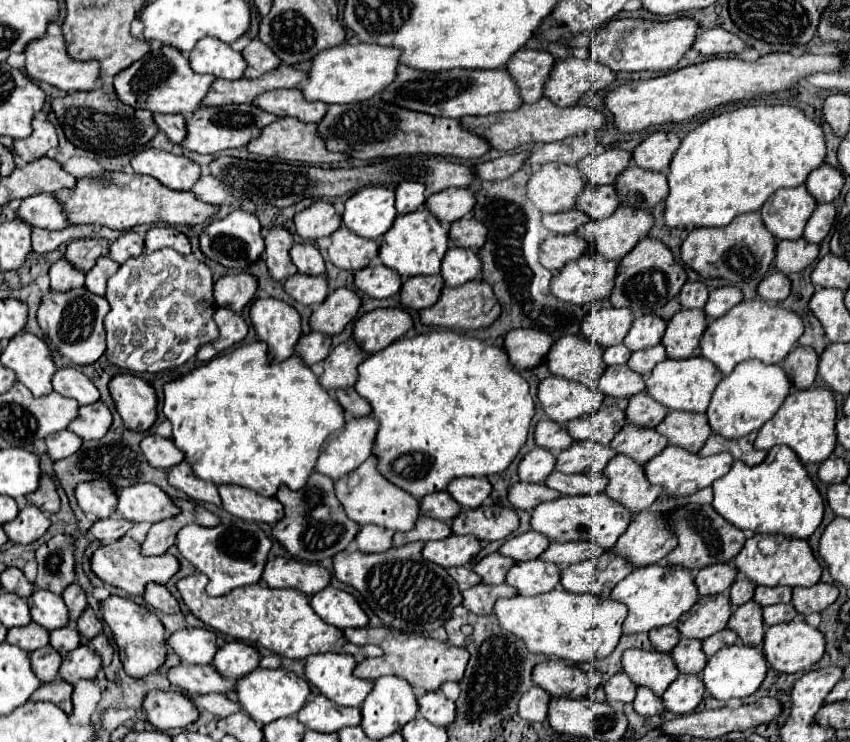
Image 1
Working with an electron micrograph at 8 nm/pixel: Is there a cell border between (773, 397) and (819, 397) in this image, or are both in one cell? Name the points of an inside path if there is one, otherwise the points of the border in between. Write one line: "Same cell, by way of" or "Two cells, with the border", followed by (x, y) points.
Two cells, with the border (766, 424), (766, 422), (770, 421), (770, 418), (774, 417), (774, 414), (778, 413), (780, 406), (786, 401), (792, 388)

